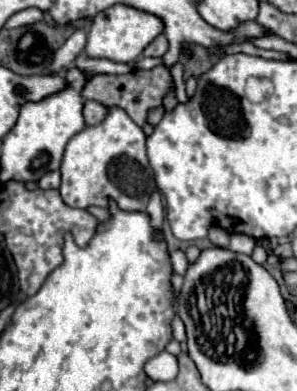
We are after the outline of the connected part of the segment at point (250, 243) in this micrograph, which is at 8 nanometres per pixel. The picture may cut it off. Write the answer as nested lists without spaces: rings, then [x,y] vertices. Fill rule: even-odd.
[[[233,233],[233,235],[231,235],[231,245],[229,245],[229,249],[231,249],[231,251],[237,251],[237,253],[251,255],[251,251],[253,251],[255,243],[257,243],[257,241],[255,241],[251,235]]]

